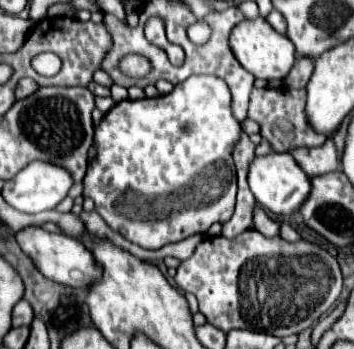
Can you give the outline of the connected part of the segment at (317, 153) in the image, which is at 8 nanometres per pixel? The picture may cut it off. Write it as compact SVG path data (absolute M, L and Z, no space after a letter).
M328 139L320 147L294 149L290 153L294 155L296 163L300 163L300 167L304 169L304 173L308 177L326 175L326 173L332 173L338 169L338 151L336 151L336 145L332 143L332 139Z

